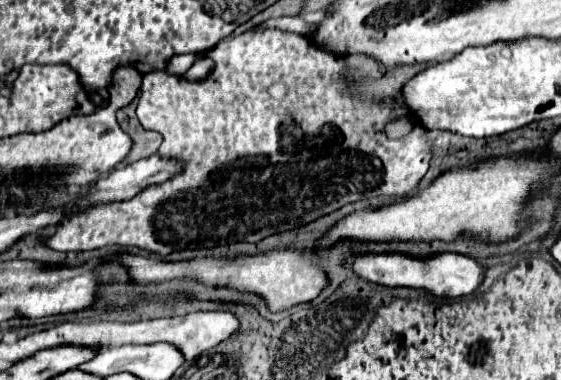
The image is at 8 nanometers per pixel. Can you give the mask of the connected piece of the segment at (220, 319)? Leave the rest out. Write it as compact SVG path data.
M195 312L195 314L187 314L187 316L177 316L177 318L159 318L159 320L141 320L141 322L133 322L133 324L121 324L121 322L89 322L89 324L81 324L81 322L67 322L67 324L59 324L53 326L49 330L43 332L35 332L31 334L31 342L29 342L29 352L27 356L31 356L37 350L45 350L45 348L53 348L53 346L61 346L61 344L77 344L77 346L85 346L85 348L115 348L121 344L155 344L155 342L167 342L173 344L177 348L181 348L181 354L185 356L185 360L193 360L199 354L203 354L205 350L217 346L219 342L227 340L231 334L235 334L239 328L239 320L231 314L231 312Z

